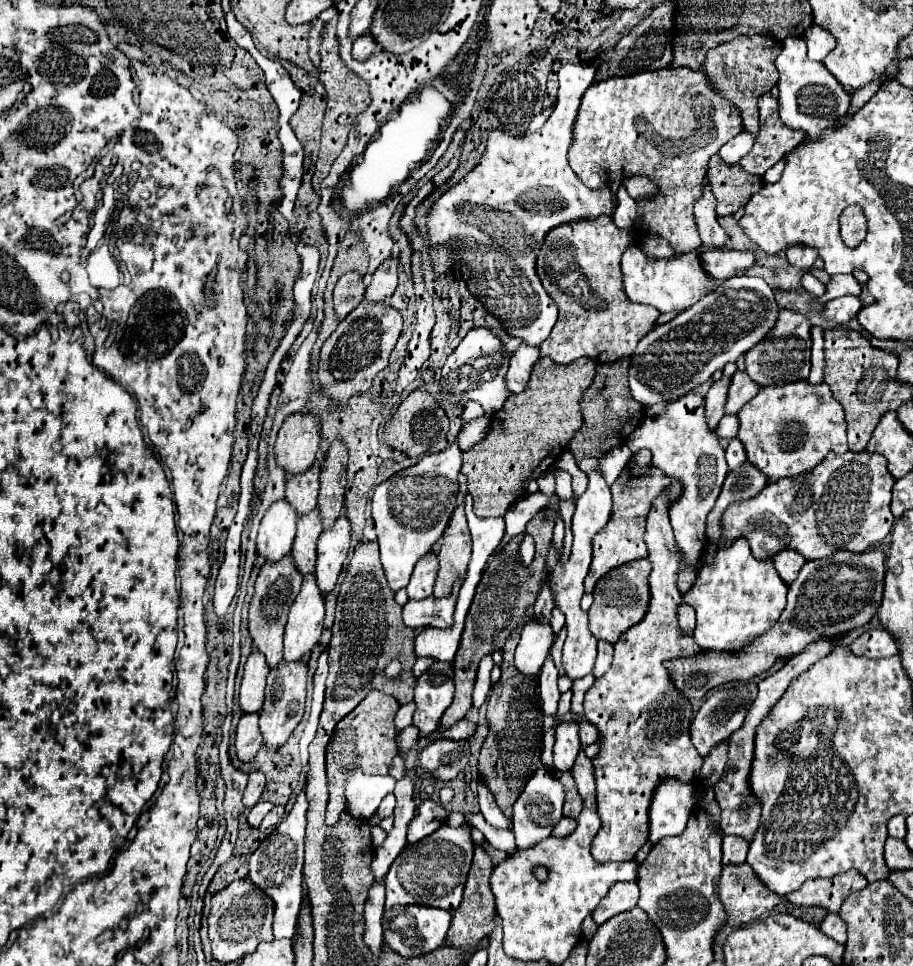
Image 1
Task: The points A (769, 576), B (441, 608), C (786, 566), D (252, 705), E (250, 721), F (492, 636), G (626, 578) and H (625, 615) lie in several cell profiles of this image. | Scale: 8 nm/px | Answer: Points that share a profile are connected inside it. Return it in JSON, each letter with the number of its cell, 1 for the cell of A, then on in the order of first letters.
{"A":1,"B":2,"C":3,"D":4,"E":5,"F":6,"G":7,"H":7}

